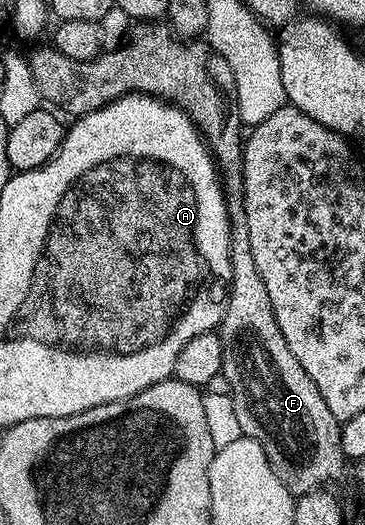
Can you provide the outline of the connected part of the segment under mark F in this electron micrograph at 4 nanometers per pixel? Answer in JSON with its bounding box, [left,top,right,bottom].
[28,20,342,496]

